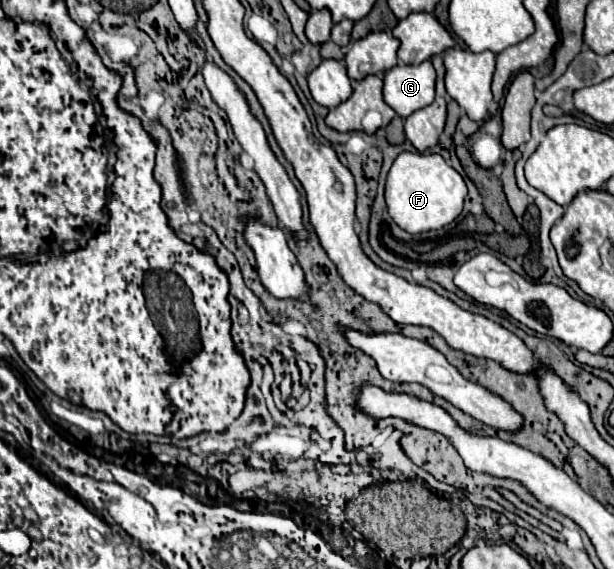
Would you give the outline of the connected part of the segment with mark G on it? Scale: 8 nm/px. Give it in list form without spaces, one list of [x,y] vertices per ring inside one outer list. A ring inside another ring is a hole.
[[[431,61],[419,65],[395,65],[383,77],[383,97],[403,119],[427,107],[435,97],[435,69]]]

